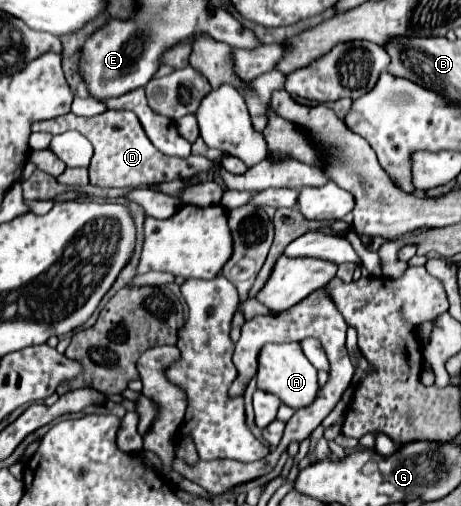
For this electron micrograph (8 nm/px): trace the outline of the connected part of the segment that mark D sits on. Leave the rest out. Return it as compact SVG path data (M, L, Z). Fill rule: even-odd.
M107 110L105 114L83 118L75 116L73 112L37 122L37 132L49 132L49 134L63 134L67 130L81 132L91 144L93 144L93 160L89 164L89 184L101 186L101 188L143 188L151 186L155 182L169 182L175 178L189 178L195 174L201 174L213 166L211 160L203 156L189 156L189 158L173 158L159 154L155 146L151 146L149 138L143 134L143 128L133 112L115 112Z

